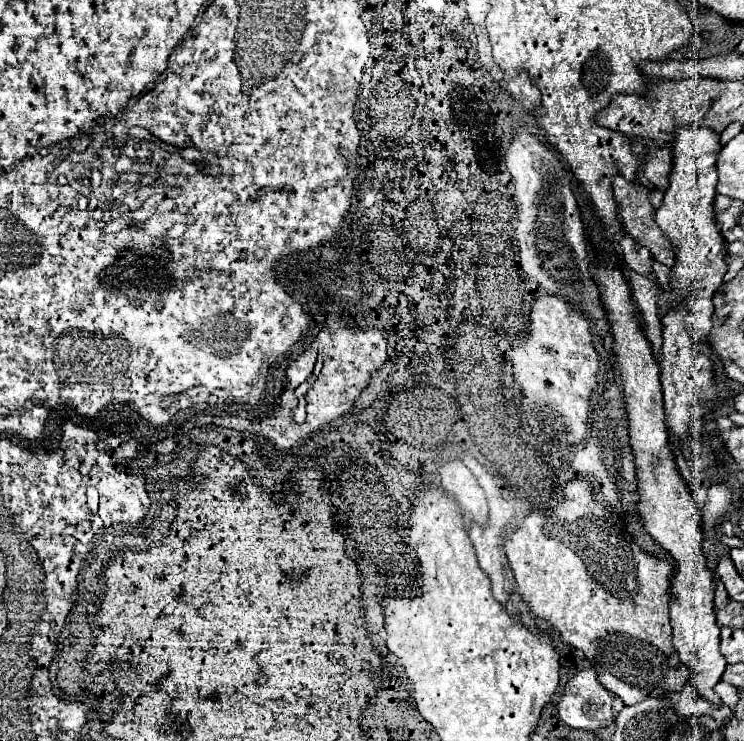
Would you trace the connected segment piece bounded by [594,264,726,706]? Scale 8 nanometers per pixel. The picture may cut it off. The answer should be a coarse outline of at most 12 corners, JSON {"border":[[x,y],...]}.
{"border":[[594,280],[614,336],[646,532],[678,564],[672,644],[696,692],[726,660],[702,518],[668,452],[660,366],[630,286]]}

